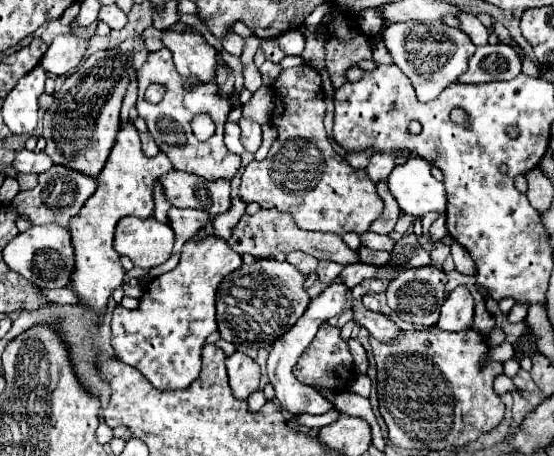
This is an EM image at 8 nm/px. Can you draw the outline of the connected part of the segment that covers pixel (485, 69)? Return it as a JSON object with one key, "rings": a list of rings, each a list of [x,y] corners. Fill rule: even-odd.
{"rings":[[[483,45],[477,47],[471,57],[469,71],[459,77],[463,83],[487,83],[487,81],[509,81],[521,73],[521,61],[517,53],[505,45]]]}

